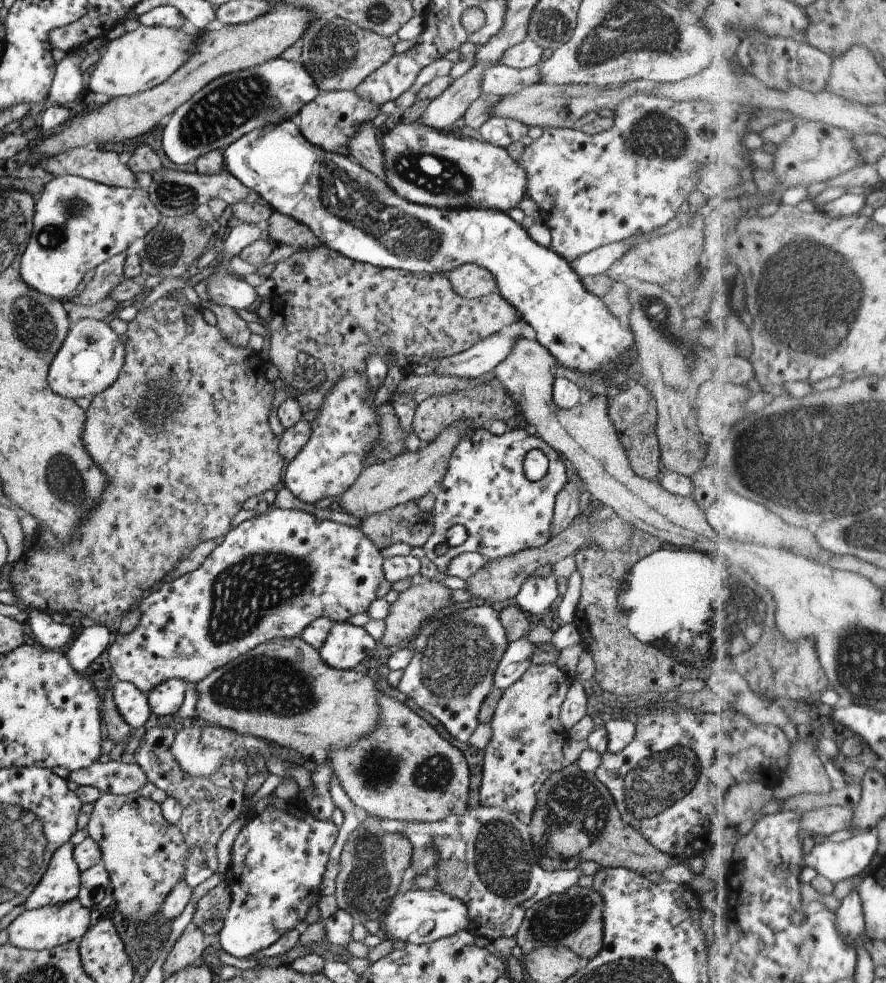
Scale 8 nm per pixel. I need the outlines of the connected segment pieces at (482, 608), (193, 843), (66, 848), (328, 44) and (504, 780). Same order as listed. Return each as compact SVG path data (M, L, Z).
M476 602L469 608L459 609L443 618L428 619L407 645L411 648L412 658L402 672L398 690L436 717L454 738L468 743L472 732L480 724L478 713L481 704L493 688L495 670L509 645L500 613L488 602Z
M154 726L139 733L139 745L135 750L135 760L147 776L167 796L173 796L182 805L182 814L178 827L189 846L185 882L192 889L204 880L208 880L218 868L216 844L224 830L239 818L245 802L245 786L249 779L247 766L236 759L224 761L221 767L210 776L197 777L186 772L179 760L172 754L171 744L177 735L178 727Z
M65 842L52 855L44 874L25 902L26 909L64 904L79 893L81 872L74 860L75 846Z
M334 15L314 17L302 36L300 62L312 75L321 92L354 91L355 88L395 53L387 36L359 27L355 22Z
M556 663L531 664L530 668L512 686L503 691L489 722L492 729L491 741L484 750L482 782L479 787L479 802L487 807L500 807L518 816L533 816L537 805L537 792L551 774L566 765L563 756L564 745L570 740L561 723L562 703L573 679Z

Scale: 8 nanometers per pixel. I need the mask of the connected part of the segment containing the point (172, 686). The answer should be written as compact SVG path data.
M170 677L160 682L151 691L148 691L147 699L151 711L157 716L172 716L180 710L184 702L184 692L189 684L179 677Z

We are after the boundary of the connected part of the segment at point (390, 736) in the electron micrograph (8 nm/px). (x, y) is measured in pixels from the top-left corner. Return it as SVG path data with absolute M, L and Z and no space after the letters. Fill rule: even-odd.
M380 693L377 697L379 704L379 713L381 722L375 731L372 731L369 735L362 737L355 745L348 747L347 749L338 749L328 752L328 760L331 762L333 768L333 774L336 776L336 780L340 782L342 788L347 792L348 796L352 799L356 806L364 808L368 815L374 815L379 819L393 819L395 823L435 823L444 820L446 817L464 814L468 810L468 791L470 780L470 768L466 762L466 756L456 746L450 744L450 742L444 739L440 734L428 723L424 718L420 717L416 712L408 708L400 701L393 699L392 697Z

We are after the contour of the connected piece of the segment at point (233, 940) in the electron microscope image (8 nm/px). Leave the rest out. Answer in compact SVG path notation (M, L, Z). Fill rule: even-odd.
M285 803L283 806L284 809L276 808L276 806L268 805L263 812L260 814L254 815L246 824L245 827L239 832L235 843L231 849L231 857L230 862L227 867L226 879L225 882L228 884L228 888L231 892L231 903L222 927L220 930L220 940L218 946L220 949L224 950L224 952L228 954L232 954L232 956L236 956L238 958L261 954L263 950L274 944L275 942L279 942L280 937L283 934L286 934L292 928L298 926L298 924L302 927L306 928L306 923L304 919L306 918L306 913L308 912L308 908L312 906L312 904L319 902L321 899L320 895L320 884L322 884L322 874L324 869L326 868L326 863L328 862L329 852L332 850L332 846L334 846L334 842L338 836L339 827L336 826L334 821L331 819L320 820L313 816L312 813L304 813L304 817L296 817L292 815L290 812L286 811L286 807L288 805L292 805L294 808L294 804Z

